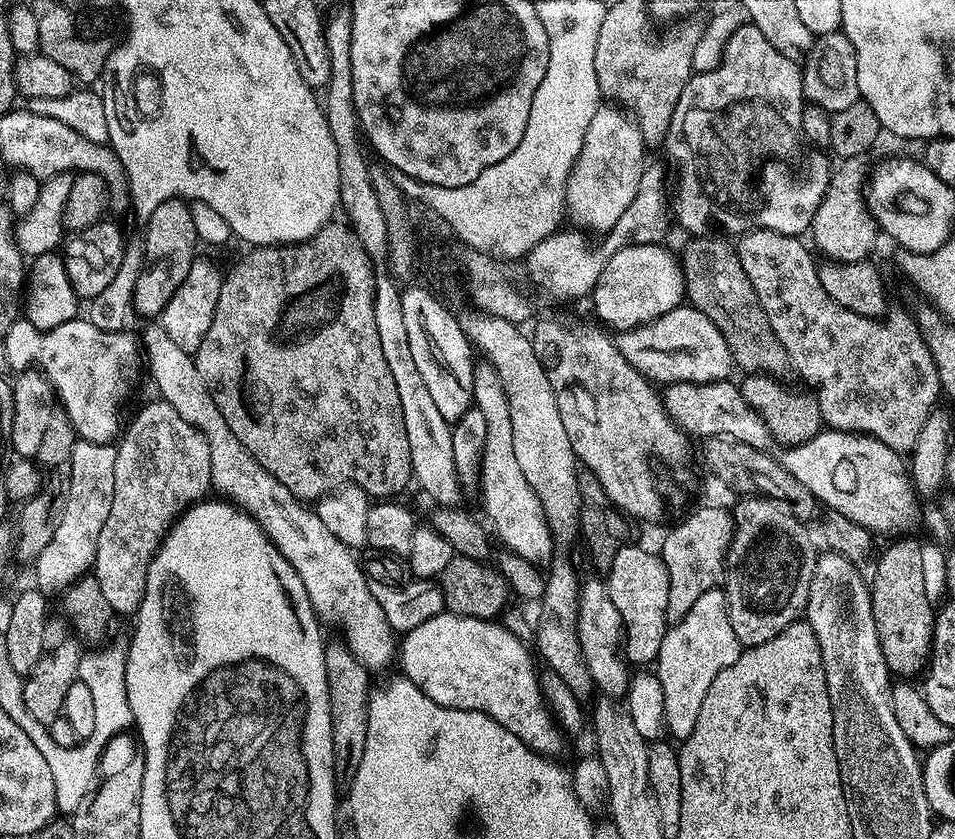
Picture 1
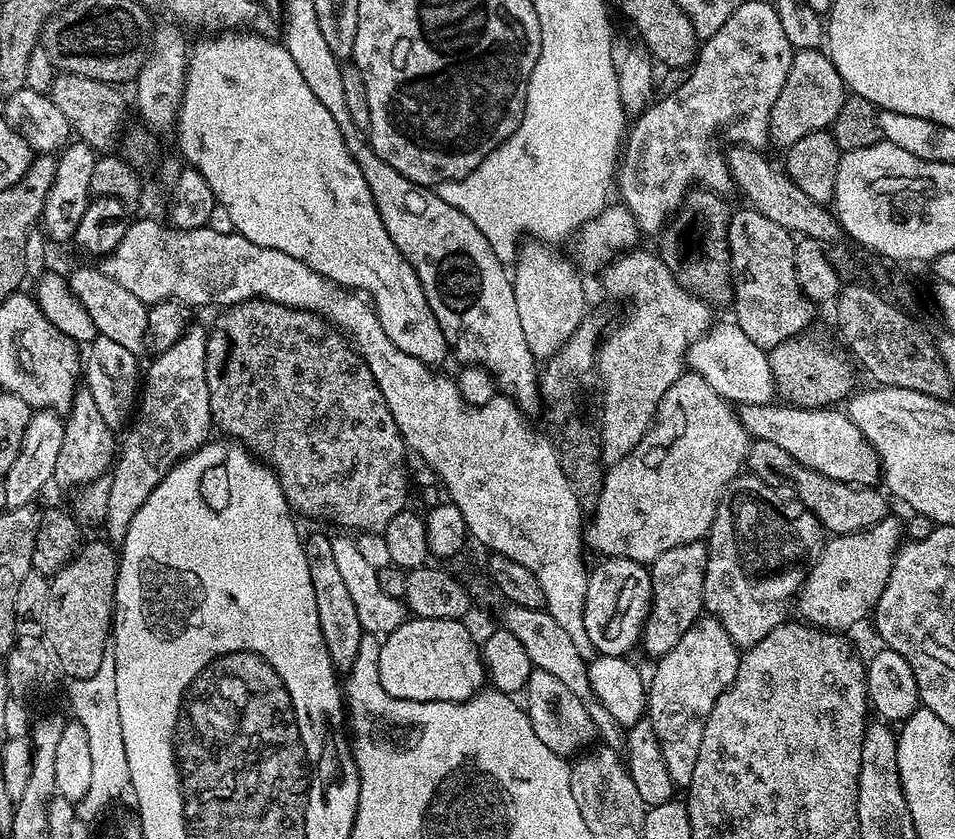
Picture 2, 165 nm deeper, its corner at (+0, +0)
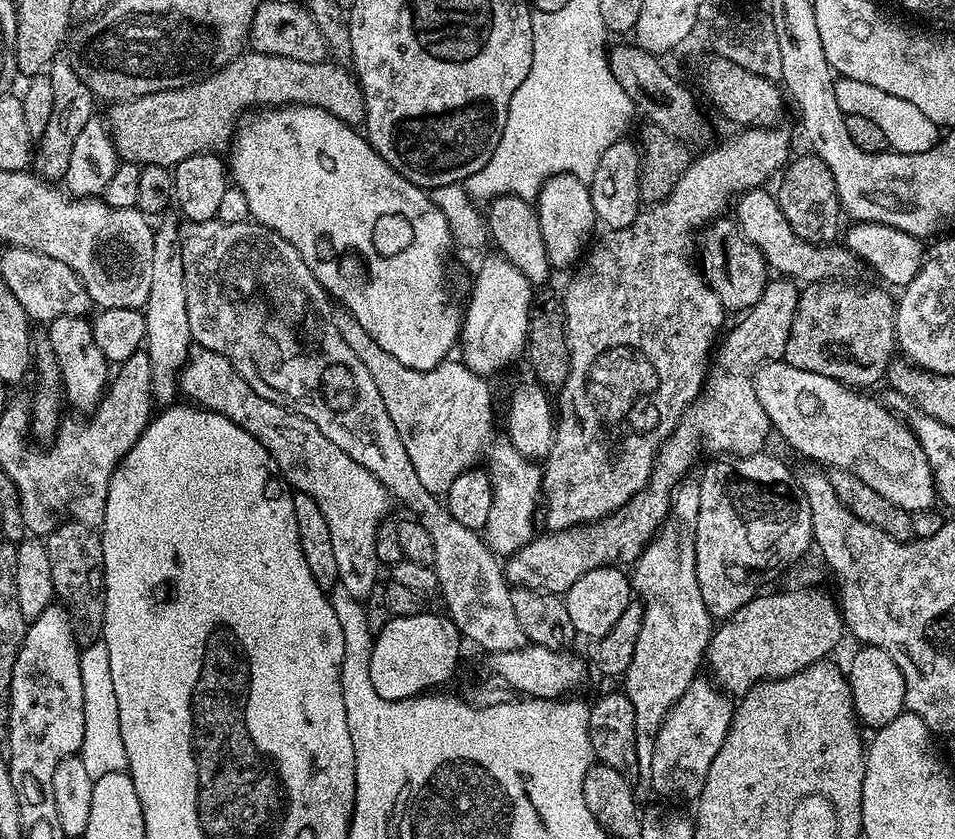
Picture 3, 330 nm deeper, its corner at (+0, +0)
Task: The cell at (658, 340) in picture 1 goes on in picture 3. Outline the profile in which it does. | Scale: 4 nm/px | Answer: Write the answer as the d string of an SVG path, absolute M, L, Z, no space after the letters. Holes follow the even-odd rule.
M770 360L767 364L761 364L754 373L754 379L758 402L762 410L766 410L766 418L770 418L772 432L780 435L794 451L820 464L829 464L829 469L849 472L862 478L870 490L878 490L882 498L890 498L894 506L902 506L907 512L914 513L937 503L936 479L932 476L918 438L907 423L901 417L899 420L886 405L871 400L868 394L853 390L839 380L814 374L810 370L798 370L783 360Z

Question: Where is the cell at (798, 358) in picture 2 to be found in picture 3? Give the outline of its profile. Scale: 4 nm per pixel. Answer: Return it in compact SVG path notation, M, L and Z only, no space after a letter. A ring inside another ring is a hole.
M822 280L801 291L784 351L785 364L834 378L856 390L868 390L871 384L885 379L898 348L897 301L890 293L883 292L888 291L883 287L856 286L852 282Z

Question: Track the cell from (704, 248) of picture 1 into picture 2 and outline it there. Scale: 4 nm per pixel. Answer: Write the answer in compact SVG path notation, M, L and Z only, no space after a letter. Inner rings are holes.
M696 186L685 195L682 207L669 219L659 233L661 262L687 292L692 292L710 306L733 303L732 259L728 253L728 217L730 208L724 205L725 197Z

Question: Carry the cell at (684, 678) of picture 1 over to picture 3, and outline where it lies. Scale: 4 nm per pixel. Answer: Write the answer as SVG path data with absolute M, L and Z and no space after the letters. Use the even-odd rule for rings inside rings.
M696 678L669 710L652 751L652 788L668 800L695 801L732 725L734 704L711 679Z

